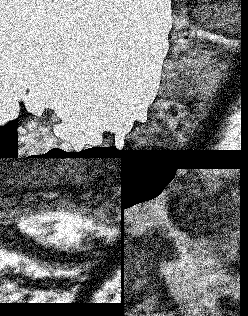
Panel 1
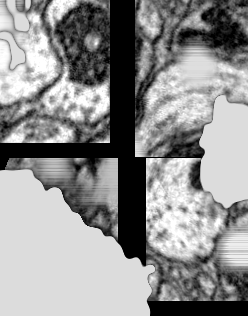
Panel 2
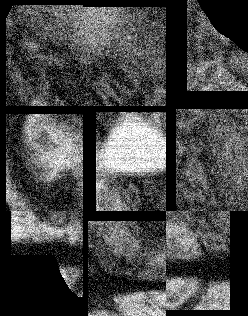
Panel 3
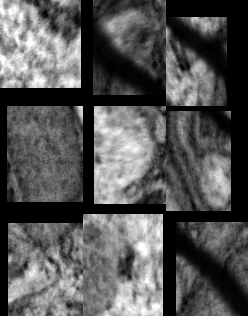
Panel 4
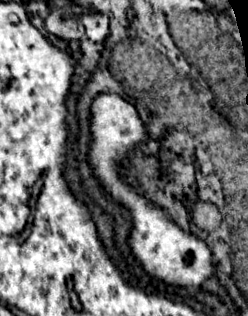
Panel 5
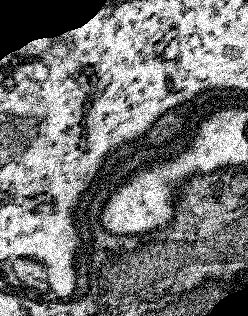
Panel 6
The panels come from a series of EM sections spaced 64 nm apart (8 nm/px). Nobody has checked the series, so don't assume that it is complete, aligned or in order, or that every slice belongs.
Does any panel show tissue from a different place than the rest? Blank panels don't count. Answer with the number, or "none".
2

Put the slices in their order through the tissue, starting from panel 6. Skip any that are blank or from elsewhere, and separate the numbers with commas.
6, 5, 4, 3, 1

